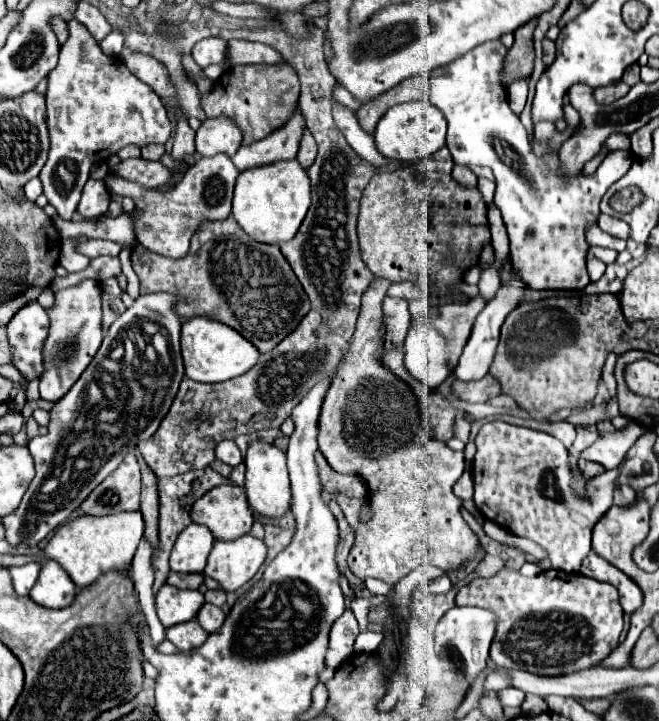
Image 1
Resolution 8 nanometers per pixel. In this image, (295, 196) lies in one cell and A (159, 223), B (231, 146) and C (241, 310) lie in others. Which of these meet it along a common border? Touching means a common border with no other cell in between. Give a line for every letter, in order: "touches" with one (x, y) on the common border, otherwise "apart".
A: touches (233, 193)
B: apart
C: touches (249, 235)

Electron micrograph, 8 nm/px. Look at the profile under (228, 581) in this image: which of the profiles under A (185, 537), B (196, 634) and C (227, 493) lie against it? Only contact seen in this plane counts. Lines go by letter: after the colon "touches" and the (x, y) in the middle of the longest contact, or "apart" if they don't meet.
A: touches (208, 556)
B: apart
C: touches (233, 540)

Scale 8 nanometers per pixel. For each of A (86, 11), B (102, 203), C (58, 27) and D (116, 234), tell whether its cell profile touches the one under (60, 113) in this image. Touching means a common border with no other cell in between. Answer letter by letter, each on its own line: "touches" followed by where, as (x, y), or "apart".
A: touches (86, 29)
B: touches (81, 193)
C: touches (68, 33)
D: touches (63, 218)

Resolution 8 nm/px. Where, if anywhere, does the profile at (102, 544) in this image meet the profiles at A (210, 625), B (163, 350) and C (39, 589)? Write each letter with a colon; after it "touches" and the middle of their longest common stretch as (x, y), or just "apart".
A: apart
B: touches (64, 522)
C: touches (64, 571)

